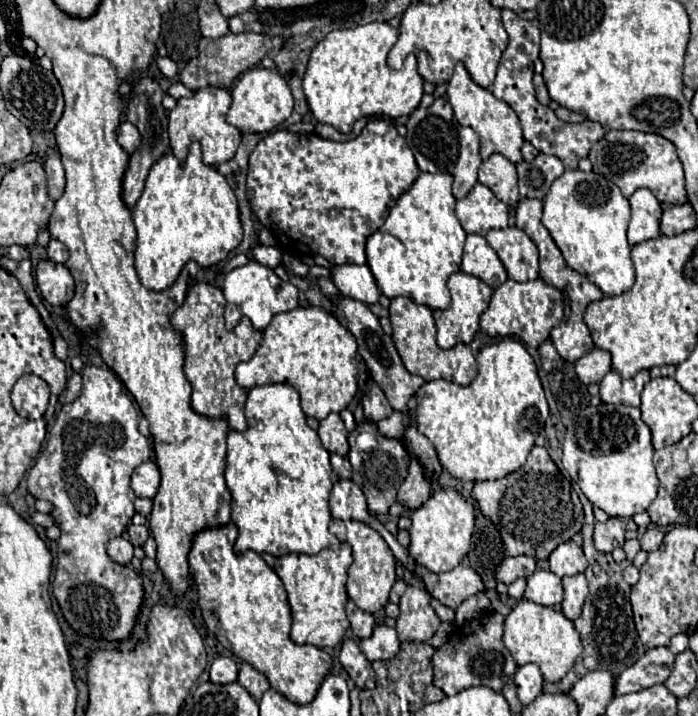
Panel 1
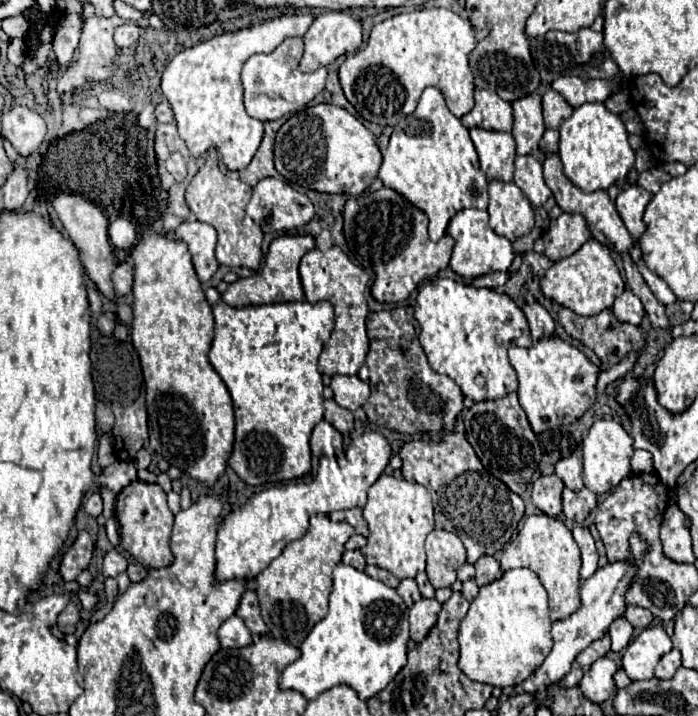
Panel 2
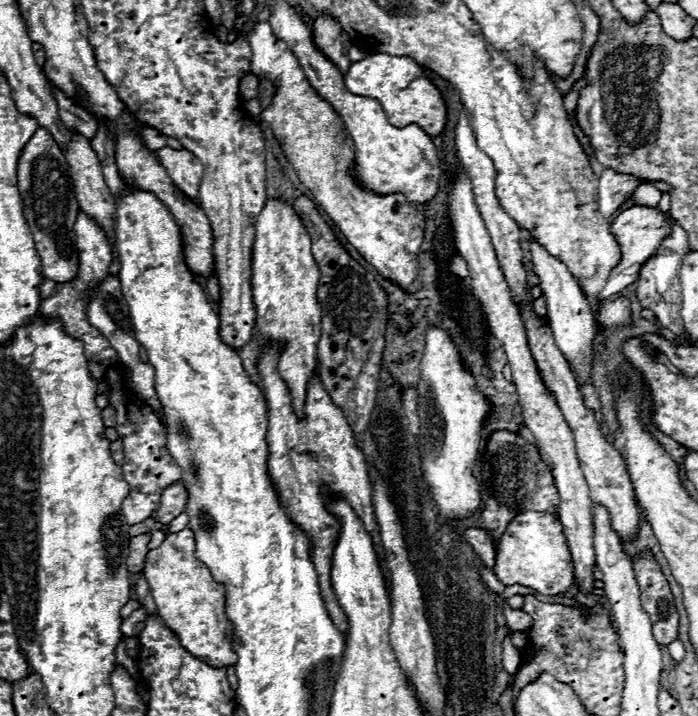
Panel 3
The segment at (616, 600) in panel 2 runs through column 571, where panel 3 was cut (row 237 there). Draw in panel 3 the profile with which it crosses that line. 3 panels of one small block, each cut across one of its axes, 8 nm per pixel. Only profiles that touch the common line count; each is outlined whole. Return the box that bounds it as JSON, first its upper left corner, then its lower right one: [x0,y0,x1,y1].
[602,204,672,296]

